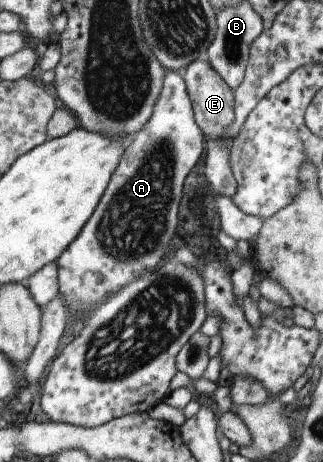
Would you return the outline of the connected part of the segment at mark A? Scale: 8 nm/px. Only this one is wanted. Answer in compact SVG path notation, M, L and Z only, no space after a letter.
M165 71L164 86L160 92L157 106L154 107L152 118L128 143L128 152L114 174L112 182L102 199L101 206L87 224L78 240L62 254L58 260L58 274L62 290L68 306L70 318L78 318L78 312L98 310L106 304L112 296L116 296L122 288L130 282L144 276L144 270L151 272L160 268L160 258L166 254L170 242L178 230L178 211L182 196L182 189L186 176L190 170L200 162L204 154L205 134L196 124L192 98L189 96L188 85L185 79L176 71Z

